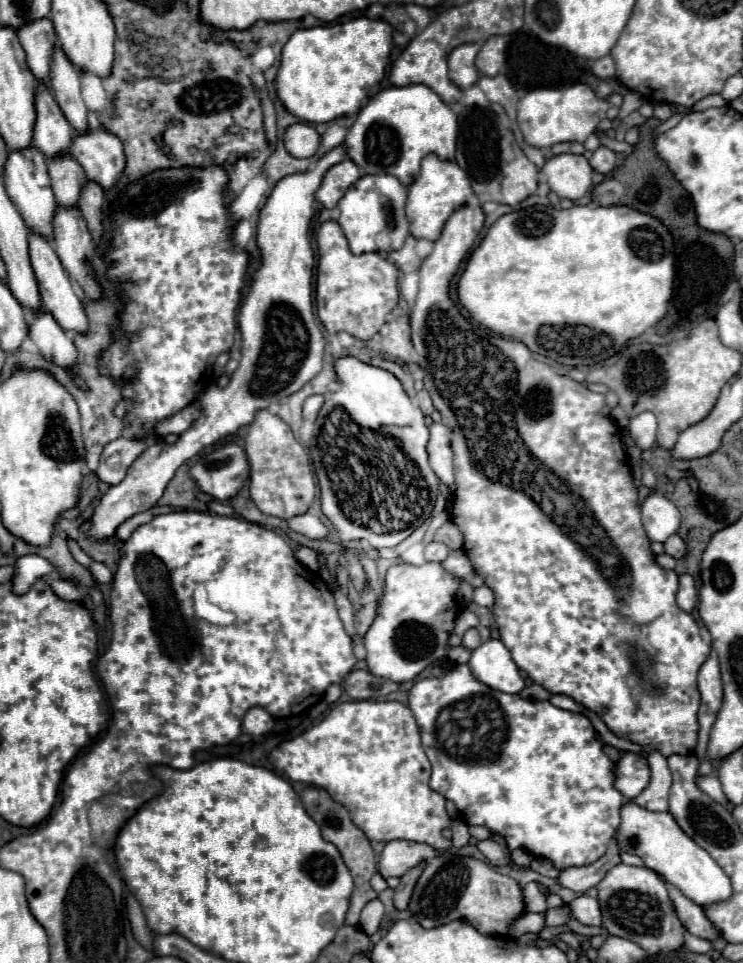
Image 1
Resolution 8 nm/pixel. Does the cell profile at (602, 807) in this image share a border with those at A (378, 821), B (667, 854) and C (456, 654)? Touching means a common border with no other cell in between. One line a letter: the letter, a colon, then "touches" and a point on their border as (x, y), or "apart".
A: touches (424, 752)
B: touches (619, 819)
C: touches (458, 664)

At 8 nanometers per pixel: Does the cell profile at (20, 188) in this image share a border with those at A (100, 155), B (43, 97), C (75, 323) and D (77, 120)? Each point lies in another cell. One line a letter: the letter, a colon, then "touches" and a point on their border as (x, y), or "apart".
A: apart
B: touches (40, 150)
C: touches (42, 235)
D: apart

